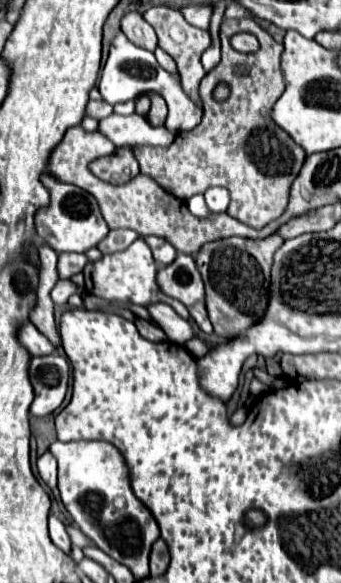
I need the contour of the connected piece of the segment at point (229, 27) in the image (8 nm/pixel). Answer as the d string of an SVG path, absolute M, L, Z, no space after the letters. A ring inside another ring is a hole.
M224 19L220 27L220 39L222 61L210 73L206 73L200 83L200 97L204 103L200 125L192 131L178 133L168 149L148 147L134 149L134 153L140 163L140 173L154 177L178 199L186 201L214 185L226 187L230 191L228 215L254 229L262 229L286 211L290 187L306 161L306 153L270 117L274 101L284 93L284 75L280 69L282 45L276 43L252 19ZM240 31L248 31L258 37L260 49L256 53L244 55L230 47L230 37ZM240 63L250 67L248 75L234 73L234 67ZM218 81L228 83L232 91L222 103L214 101L212 97Z

